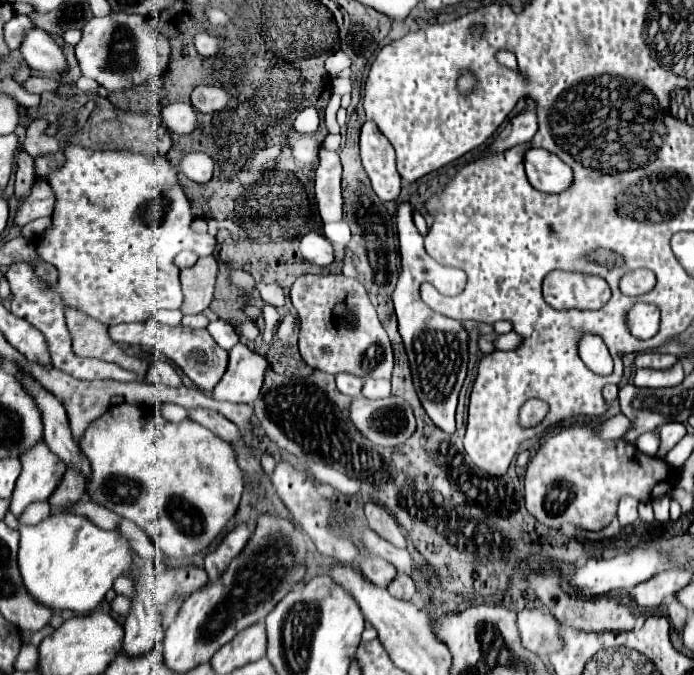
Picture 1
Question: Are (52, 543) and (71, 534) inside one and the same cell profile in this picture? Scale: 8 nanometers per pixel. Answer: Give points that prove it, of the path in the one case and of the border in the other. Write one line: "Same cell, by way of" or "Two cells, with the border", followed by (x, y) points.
Same cell, by way of (61, 541)

